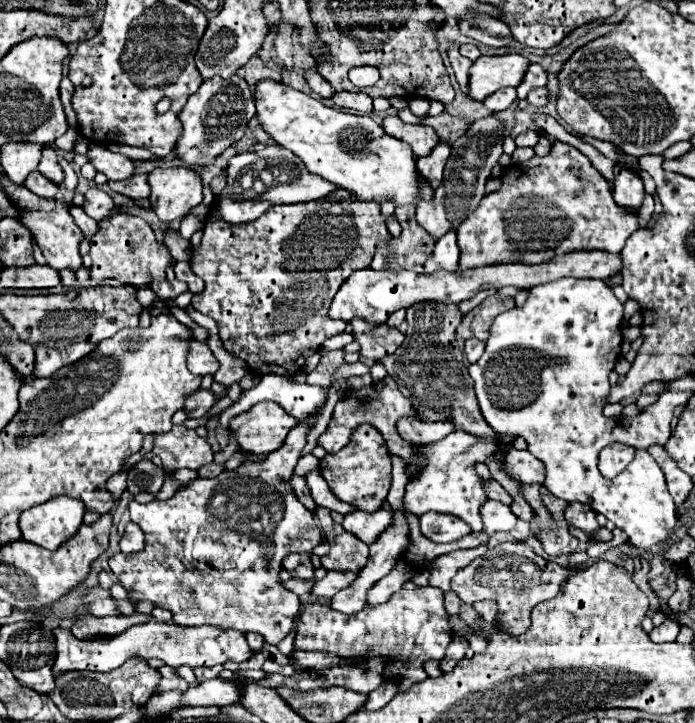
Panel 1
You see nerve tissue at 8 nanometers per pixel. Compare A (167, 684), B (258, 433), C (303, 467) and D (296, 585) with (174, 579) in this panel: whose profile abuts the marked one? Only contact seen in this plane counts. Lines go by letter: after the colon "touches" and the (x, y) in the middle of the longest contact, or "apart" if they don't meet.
A: apart
B: touches (284, 439)
C: touches (295, 466)
D: touches (290, 590)

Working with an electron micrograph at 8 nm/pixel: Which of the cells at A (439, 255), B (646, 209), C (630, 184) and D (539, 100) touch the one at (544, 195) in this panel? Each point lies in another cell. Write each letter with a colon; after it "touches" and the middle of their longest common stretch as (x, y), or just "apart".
A: touches (458, 248)
B: touches (638, 221)
C: touches (622, 205)
D: apart

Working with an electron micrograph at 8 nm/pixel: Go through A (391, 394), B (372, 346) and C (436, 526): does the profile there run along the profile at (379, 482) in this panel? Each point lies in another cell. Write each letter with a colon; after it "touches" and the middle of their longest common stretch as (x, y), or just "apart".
A: touches (354, 430)
B: apart
C: apart

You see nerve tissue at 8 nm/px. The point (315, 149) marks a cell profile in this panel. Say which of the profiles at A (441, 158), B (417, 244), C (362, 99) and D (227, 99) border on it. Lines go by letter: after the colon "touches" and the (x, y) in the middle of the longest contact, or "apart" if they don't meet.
A: touches (421, 176)
B: touches (406, 204)
C: touches (344, 110)
D: touches (254, 104)

